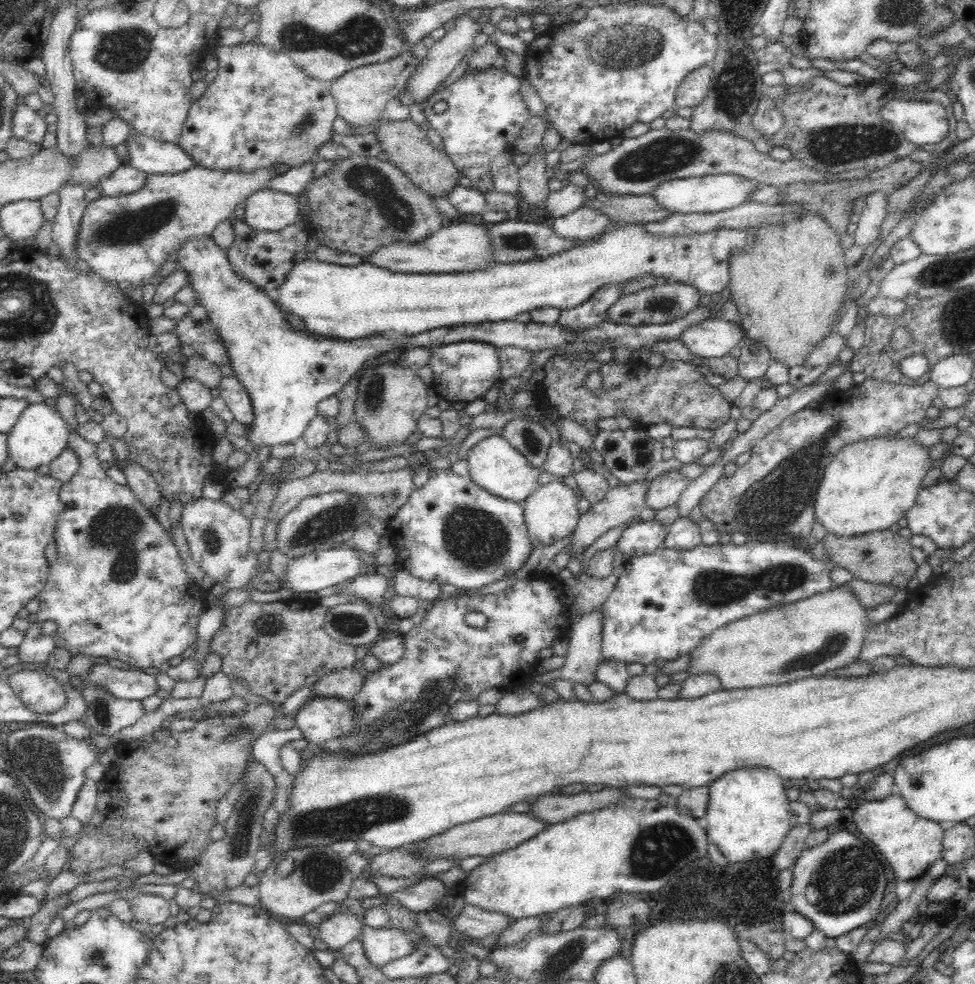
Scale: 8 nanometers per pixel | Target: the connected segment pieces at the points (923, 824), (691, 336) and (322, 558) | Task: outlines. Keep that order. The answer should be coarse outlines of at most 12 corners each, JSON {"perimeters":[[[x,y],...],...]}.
{"perimeters":[[[895,791],[853,810],[858,830],[913,881],[942,857],[943,827]],[[720,316],[688,327],[679,339],[698,357],[739,346],[741,323]],[[350,543],[292,558],[286,584],[316,592],[356,578]]]}

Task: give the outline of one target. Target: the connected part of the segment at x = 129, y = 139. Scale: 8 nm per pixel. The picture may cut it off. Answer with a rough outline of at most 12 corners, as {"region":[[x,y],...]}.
{"region":[[136,134],[124,140],[139,172],[175,174],[197,167],[178,143]]}

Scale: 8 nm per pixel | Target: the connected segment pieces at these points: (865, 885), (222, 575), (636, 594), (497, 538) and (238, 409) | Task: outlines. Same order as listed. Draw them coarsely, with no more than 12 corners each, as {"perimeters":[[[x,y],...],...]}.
{"perimeters":[[[847,829],[805,848],[789,906],[828,938],[868,925],[886,874]],[[198,498],[179,522],[192,559],[227,589],[276,590],[250,518]],[[790,538],[613,568],[601,660],[667,661],[836,585]],[[451,468],[387,524],[396,562],[470,592],[522,568],[522,504]],[[233,375],[223,377],[215,393],[233,420],[253,422],[248,392]]]}

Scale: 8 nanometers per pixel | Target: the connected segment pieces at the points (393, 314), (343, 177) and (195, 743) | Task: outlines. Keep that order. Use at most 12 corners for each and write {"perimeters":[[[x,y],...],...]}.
{"perimeters":[[[616,221],[542,260],[410,274],[306,259],[274,302],[314,335],[568,310],[653,272],[714,294],[746,229]],[[354,154],[304,190],[320,244],[364,258],[443,227],[396,166]],[[272,702],[121,741],[86,875],[140,850],[173,870],[213,843]]]}

